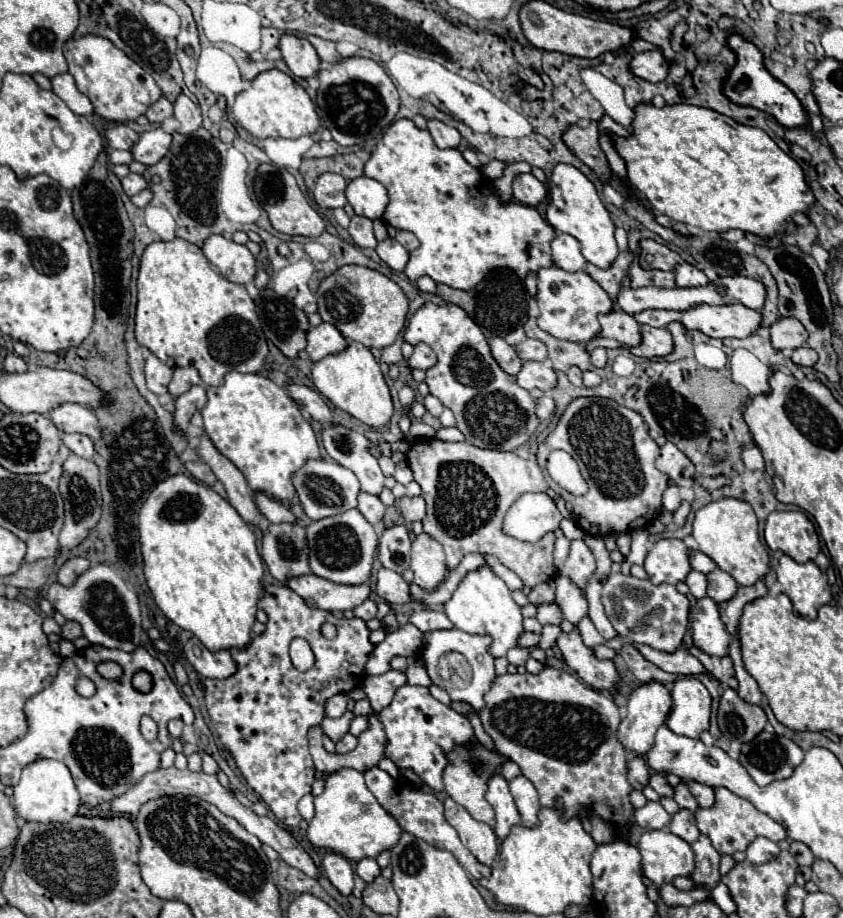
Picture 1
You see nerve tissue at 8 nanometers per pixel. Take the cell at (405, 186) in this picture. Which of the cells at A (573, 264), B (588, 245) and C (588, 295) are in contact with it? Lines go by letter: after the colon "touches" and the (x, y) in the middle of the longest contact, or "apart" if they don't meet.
A: touches (550, 248)
B: touches (548, 223)
C: touches (544, 266)

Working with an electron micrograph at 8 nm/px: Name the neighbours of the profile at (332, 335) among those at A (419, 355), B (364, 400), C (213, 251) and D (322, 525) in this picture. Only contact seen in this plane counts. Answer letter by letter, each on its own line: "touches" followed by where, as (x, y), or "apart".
A: apart
B: touches (332, 353)
C: apart
D: apart

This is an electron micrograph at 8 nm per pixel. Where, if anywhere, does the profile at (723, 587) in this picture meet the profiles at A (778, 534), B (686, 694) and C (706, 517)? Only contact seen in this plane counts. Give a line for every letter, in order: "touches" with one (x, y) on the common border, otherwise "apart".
A: apart
B: apart
C: touches (729, 574)

